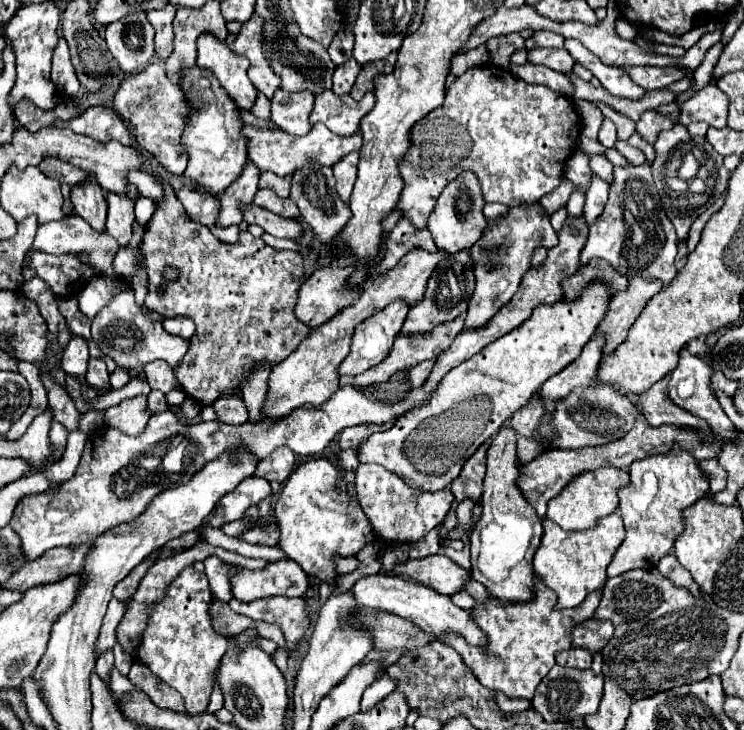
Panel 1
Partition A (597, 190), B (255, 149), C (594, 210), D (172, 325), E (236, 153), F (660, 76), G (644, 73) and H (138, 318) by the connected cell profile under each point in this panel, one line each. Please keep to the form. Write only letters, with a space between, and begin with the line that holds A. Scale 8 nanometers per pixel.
A C
B
D
E
F G
H

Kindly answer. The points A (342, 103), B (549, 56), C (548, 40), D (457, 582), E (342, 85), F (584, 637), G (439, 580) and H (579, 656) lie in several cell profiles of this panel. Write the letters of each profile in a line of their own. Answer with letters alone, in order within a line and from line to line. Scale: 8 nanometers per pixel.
A
B
C
D G
E
F
H

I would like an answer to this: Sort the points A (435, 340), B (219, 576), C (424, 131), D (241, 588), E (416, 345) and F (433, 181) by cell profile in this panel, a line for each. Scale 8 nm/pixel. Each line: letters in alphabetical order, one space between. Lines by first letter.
A E
B
C F
D

